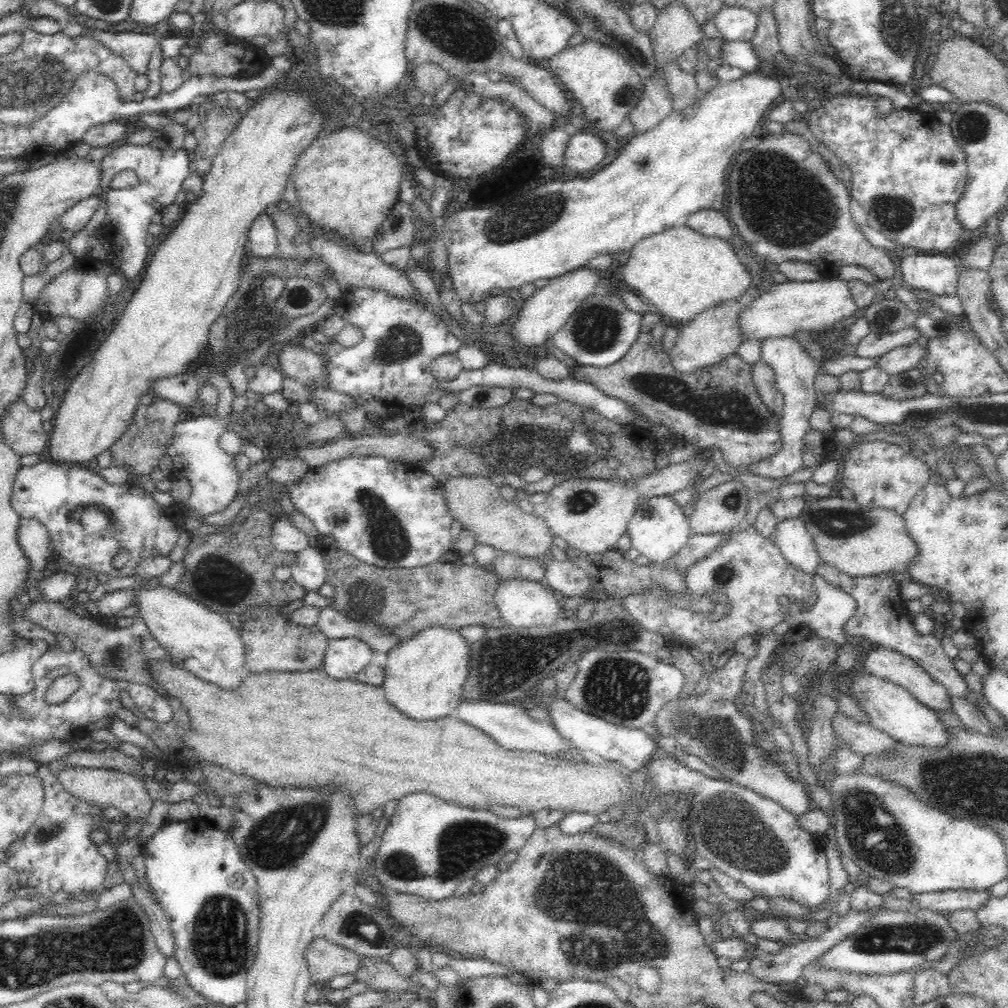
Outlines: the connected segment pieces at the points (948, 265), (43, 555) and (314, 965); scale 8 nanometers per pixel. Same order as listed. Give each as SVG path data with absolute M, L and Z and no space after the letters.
M930 252L904 256L900 262L900 274L908 288L914 292L926 290L932 296L952 296L960 280L958 264L954 264L950 256Z
M22 518L18 524L16 538L18 538L20 550L30 560L32 568L36 568L40 572L44 568L52 568L48 560L54 556L54 546L52 546L50 534L44 524L40 524L38 520Z
M314 938L304 952L304 962L310 970L310 982L316 986L330 984L334 976L354 974L360 966L360 960L362 958L358 954L330 944L326 938Z

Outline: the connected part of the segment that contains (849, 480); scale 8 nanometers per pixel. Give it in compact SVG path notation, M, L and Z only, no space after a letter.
M866 442L858 444L858 448L854 448L850 456L842 460L842 470L836 482L852 492L852 500L862 510L868 512L872 508L886 508L904 518L912 500L934 480L924 458L914 458L908 450L896 444Z

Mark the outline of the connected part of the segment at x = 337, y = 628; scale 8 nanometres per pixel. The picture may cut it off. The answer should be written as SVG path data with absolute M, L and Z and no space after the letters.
M332 606L320 608L320 616L318 616L316 626L326 634L328 640L360 638L360 640L368 642L368 646L372 646L374 652L386 652L388 654L400 642L398 636L380 630L374 622L352 620L346 614L340 614L338 610L334 610Z

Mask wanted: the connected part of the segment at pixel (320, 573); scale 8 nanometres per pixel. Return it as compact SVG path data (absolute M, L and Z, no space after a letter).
M306 548L296 554L296 564L292 566L292 578L306 588L306 592L316 592L326 584L326 562L316 548Z

